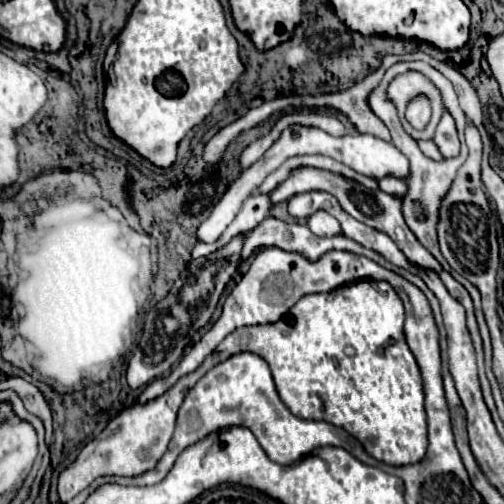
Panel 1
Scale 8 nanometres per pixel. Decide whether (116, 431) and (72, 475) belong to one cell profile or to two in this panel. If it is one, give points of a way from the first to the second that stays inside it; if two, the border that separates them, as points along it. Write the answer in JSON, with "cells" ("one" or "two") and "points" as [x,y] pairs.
{"cells":"one","points":[[97,451]]}

